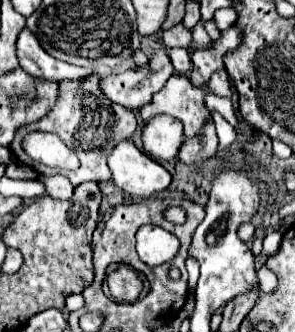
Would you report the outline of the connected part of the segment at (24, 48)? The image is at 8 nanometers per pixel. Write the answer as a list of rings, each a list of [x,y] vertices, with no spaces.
[[[25,28],[19,32],[19,38],[17,38],[17,60],[19,60],[19,66],[35,76],[35,78],[43,78],[43,80],[77,80],[77,78],[85,78],[89,76],[93,70],[83,70],[83,68],[77,68],[77,66],[71,66],[67,62],[59,62],[51,56],[47,56],[45,50],[41,50],[37,38]]]

